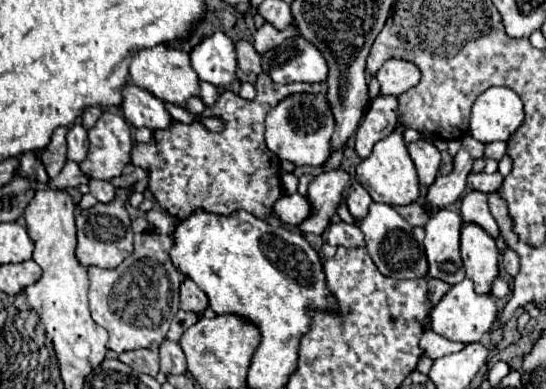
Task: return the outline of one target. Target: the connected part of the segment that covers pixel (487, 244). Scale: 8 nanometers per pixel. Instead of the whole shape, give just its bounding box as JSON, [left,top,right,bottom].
[461,224,497,292]

